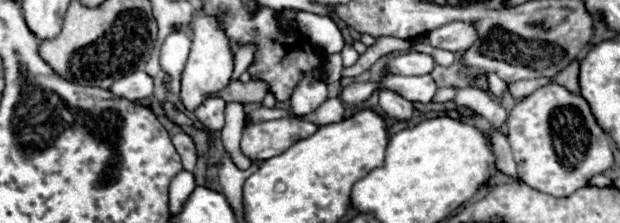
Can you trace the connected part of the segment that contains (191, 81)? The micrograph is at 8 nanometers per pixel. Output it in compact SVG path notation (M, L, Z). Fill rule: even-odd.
M200 16L194 20L192 28L194 28L194 38L186 68L182 72L182 90L180 90L180 102L188 112L194 112L206 98L210 98L210 94L224 90L232 76L230 44L228 38L224 36L224 30L220 30L218 20L212 16Z

